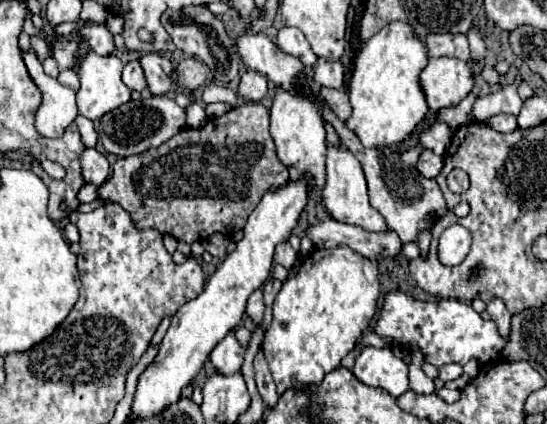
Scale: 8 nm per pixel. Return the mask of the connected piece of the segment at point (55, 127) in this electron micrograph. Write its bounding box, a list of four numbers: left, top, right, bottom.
[22,51,78,137]

